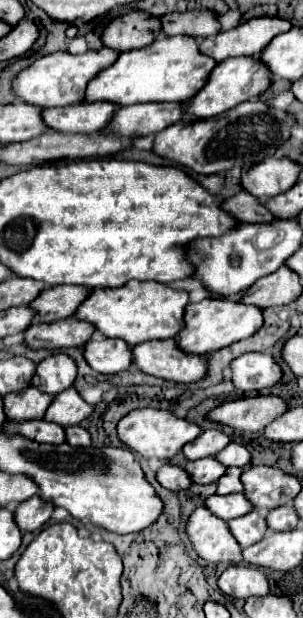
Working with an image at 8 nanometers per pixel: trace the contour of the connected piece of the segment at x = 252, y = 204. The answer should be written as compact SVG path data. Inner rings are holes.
M240 192L234 198L226 200L224 210L228 210L232 216L236 216L240 222L272 222L272 212L264 206L264 200L248 194L248 192Z

